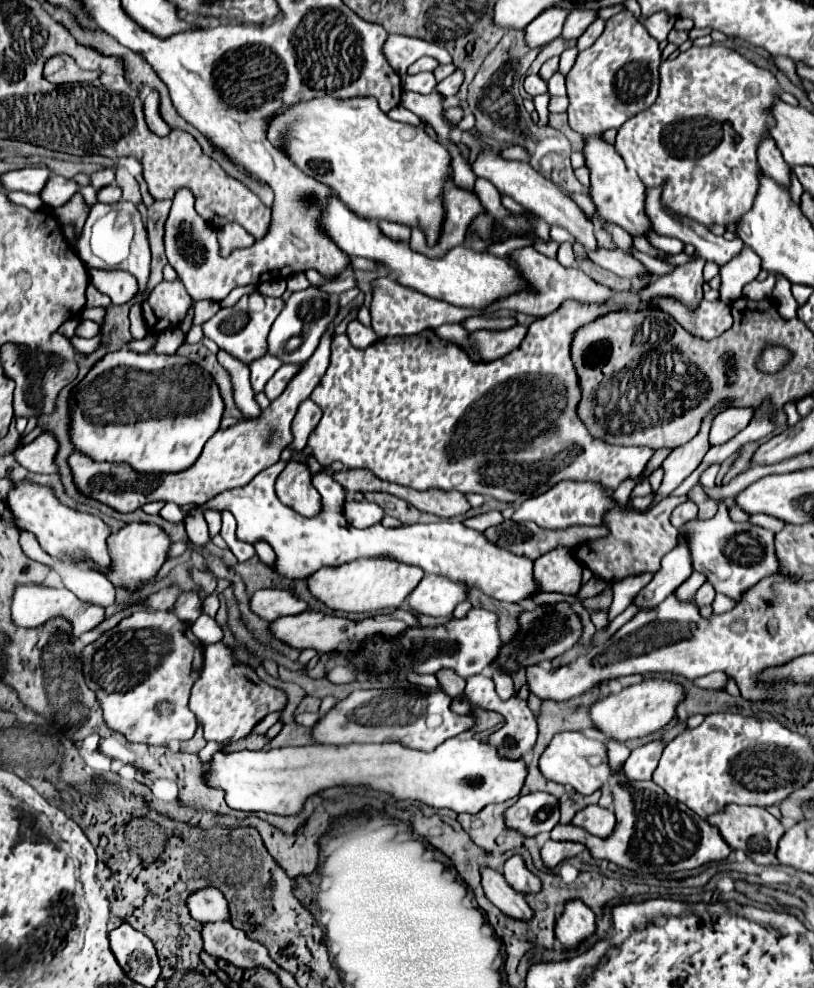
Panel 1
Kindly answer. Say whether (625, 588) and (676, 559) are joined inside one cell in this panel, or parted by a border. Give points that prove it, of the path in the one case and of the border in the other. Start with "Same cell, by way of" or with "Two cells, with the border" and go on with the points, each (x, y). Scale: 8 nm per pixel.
Two cells, with the border (633, 602), (633, 598), (636, 598), (646, 585), (649, 585), (655, 574)

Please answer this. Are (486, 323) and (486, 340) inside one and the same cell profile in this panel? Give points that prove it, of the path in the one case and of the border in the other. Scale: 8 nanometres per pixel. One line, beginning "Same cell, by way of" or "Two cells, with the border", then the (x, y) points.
Two cells, with the border (471, 333), (480, 330), (503, 331), (506, 329), (510, 329), (518, 324)

